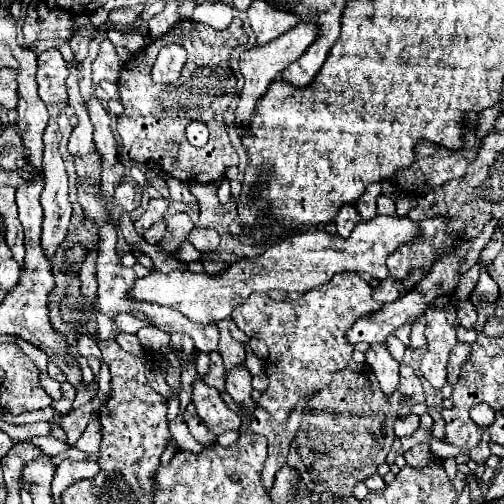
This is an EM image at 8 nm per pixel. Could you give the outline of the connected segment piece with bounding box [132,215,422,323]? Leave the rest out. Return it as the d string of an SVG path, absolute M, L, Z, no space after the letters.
M376 215L376 219L360 221L348 239L340 235L330 235L324 229L306 229L302 233L290 235L266 249L258 257L240 259L230 263L224 271L208 275L194 273L188 269L176 269L170 273L148 273L136 281L132 287L132 299L144 299L172 307L192 319L194 323L218 323L230 317L232 309L244 303L250 293L268 293L274 289L280 291L298 291L306 293L312 287L328 283L336 273L358 271L370 273L374 279L386 279L386 259L398 247L412 243L422 237L422 229L410 217L400 215Z

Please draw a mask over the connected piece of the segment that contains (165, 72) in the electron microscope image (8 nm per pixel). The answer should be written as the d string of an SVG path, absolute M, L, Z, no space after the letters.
M168 45L158 53L152 67L152 79L156 83L174 83L186 61L186 51L180 45Z

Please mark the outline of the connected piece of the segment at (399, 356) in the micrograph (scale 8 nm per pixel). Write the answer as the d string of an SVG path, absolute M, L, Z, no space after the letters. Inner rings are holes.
M391 333L387 337L386 343L394 359L400 363L403 359L404 352L407 347L396 338L396 335L394 335L394 333Z

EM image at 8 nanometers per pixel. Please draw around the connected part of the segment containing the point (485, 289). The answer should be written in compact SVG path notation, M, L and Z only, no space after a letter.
M484 265L480 269L480 279L472 291L474 295L480 295L480 301L496 301L500 297L500 291L498 291L498 285L494 283L494 279L490 277L488 273L488 265Z

